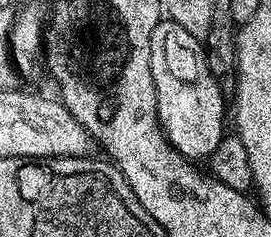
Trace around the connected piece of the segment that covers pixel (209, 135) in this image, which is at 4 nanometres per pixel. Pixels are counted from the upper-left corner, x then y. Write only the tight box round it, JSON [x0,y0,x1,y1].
[151,20,227,159]

